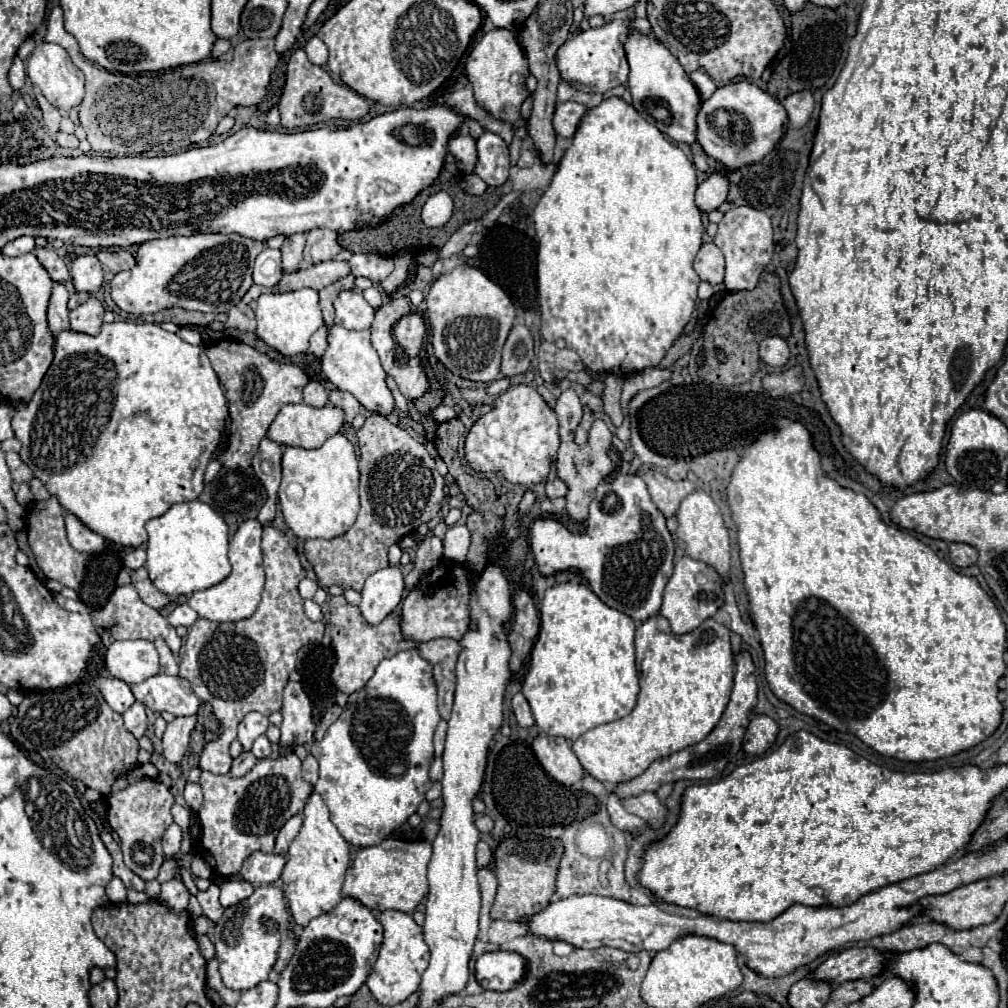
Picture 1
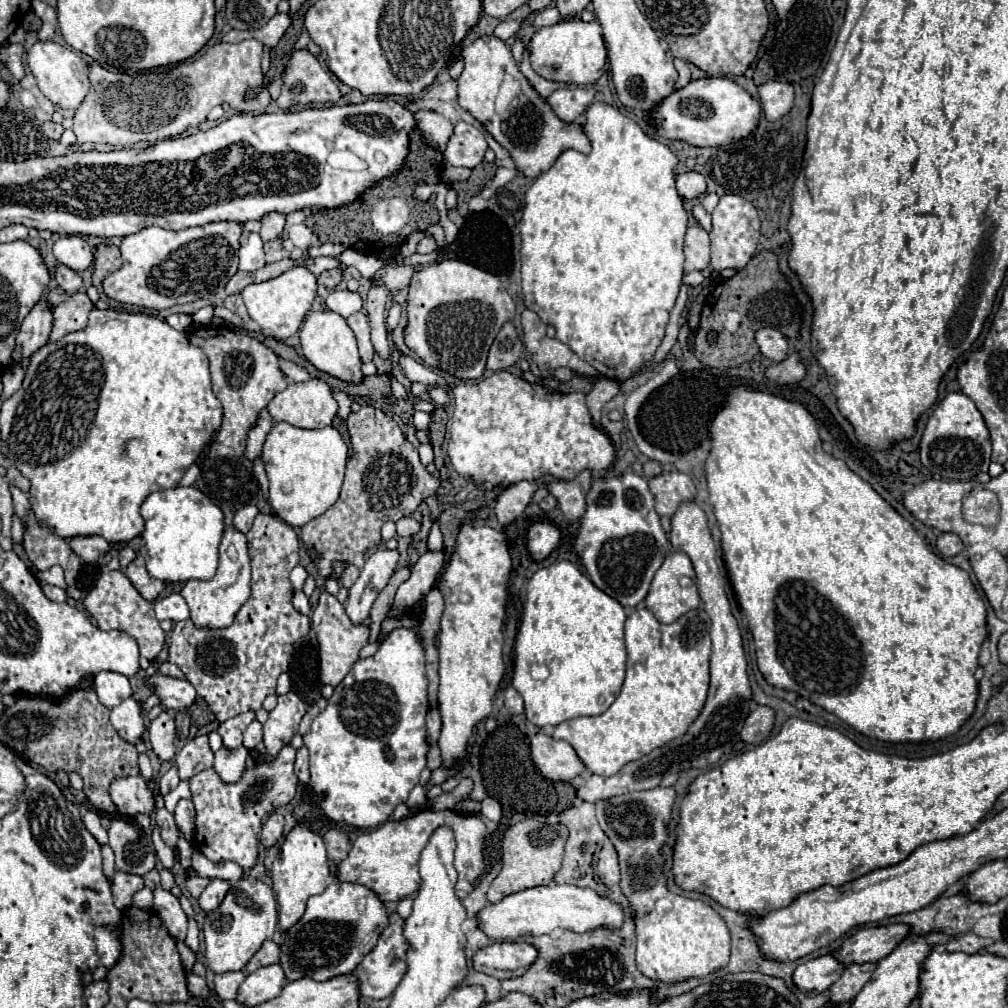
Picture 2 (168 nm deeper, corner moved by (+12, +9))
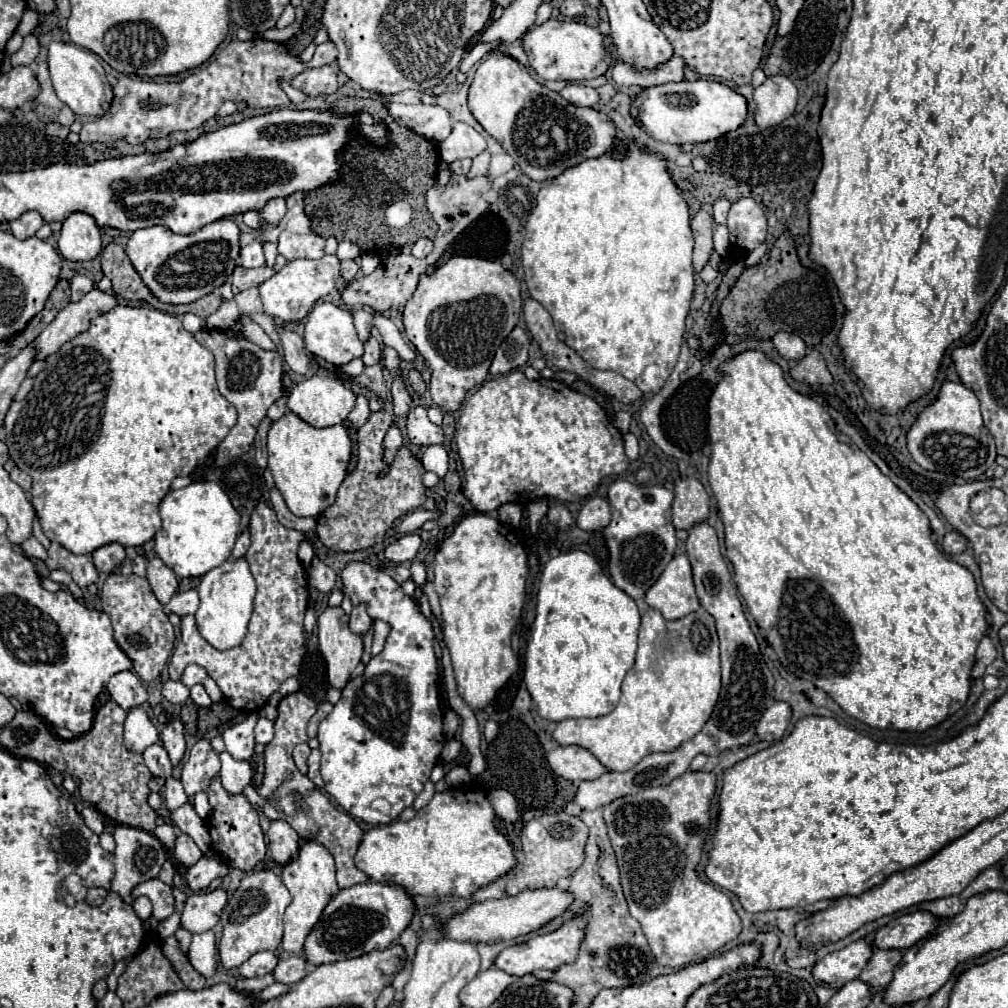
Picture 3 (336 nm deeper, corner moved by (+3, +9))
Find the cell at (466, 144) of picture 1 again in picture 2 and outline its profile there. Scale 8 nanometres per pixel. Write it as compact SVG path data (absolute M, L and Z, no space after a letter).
M418 111L414 117L416 117L416 127L422 133L426 145L444 151L444 145L448 143L454 125L436 111Z

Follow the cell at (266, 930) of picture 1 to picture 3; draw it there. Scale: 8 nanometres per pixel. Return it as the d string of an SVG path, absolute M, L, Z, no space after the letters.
M273 871L247 873L221 913L223 925L223 935L219 941L221 965L225 969L237 969L259 951L265 949L275 951L283 937L283 913L289 903L291 895L279 875L275 875Z

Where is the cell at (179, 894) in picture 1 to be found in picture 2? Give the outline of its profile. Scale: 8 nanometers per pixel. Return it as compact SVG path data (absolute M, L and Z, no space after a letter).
M158 887L154 891L154 905L152 905L152 909L160 915L164 927L168 929L168 933L176 941L184 941L188 919L186 919L186 913L180 907L180 901L170 891L164 891L162 887Z

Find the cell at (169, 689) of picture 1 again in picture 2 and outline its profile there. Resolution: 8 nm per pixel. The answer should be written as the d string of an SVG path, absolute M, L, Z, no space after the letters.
M156 673L148 679L148 683L150 683L152 691L156 695L160 695L162 707L166 707L166 709L180 711L180 709L190 707L196 701L196 689L186 679L172 679L172 677L164 677L164 675Z

